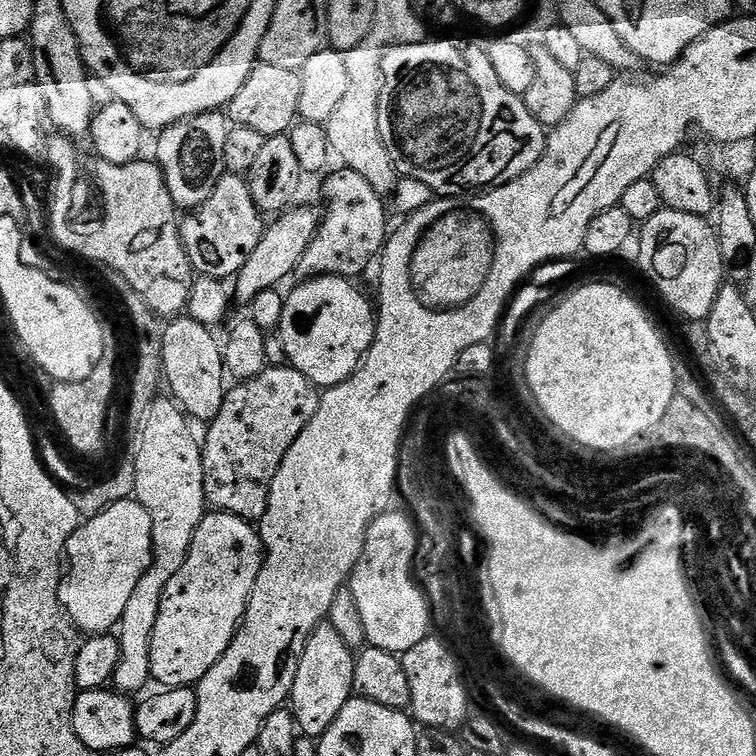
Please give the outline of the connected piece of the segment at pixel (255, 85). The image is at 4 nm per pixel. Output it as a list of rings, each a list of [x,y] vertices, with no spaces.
[[[257,63],[250,78],[242,82],[242,90],[226,105],[226,116],[232,124],[250,126],[264,137],[285,135],[297,123],[300,111],[298,101],[302,95],[302,78],[299,72],[285,70],[279,66]]]

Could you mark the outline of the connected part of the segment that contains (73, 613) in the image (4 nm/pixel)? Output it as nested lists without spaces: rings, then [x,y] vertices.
[[[129,498],[85,519],[70,539],[66,571],[60,582],[60,604],[64,615],[84,634],[108,634],[119,625],[122,610],[138,578],[152,561],[150,514],[139,500]]]

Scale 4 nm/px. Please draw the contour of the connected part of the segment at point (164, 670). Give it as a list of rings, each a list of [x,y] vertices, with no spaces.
[[[215,510],[202,518],[182,570],[170,578],[162,594],[158,622],[150,638],[152,680],[164,688],[199,684],[230,646],[248,605],[266,549],[249,521]]]

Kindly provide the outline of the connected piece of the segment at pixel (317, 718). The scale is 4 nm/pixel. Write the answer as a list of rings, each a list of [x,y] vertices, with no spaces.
[[[327,622],[319,624],[308,635],[302,658],[298,662],[298,674],[294,674],[294,686],[290,697],[290,711],[296,727],[305,737],[319,738],[330,730],[334,718],[342,714],[342,706],[354,696],[354,670],[357,657],[353,649],[342,642],[338,630]]]

